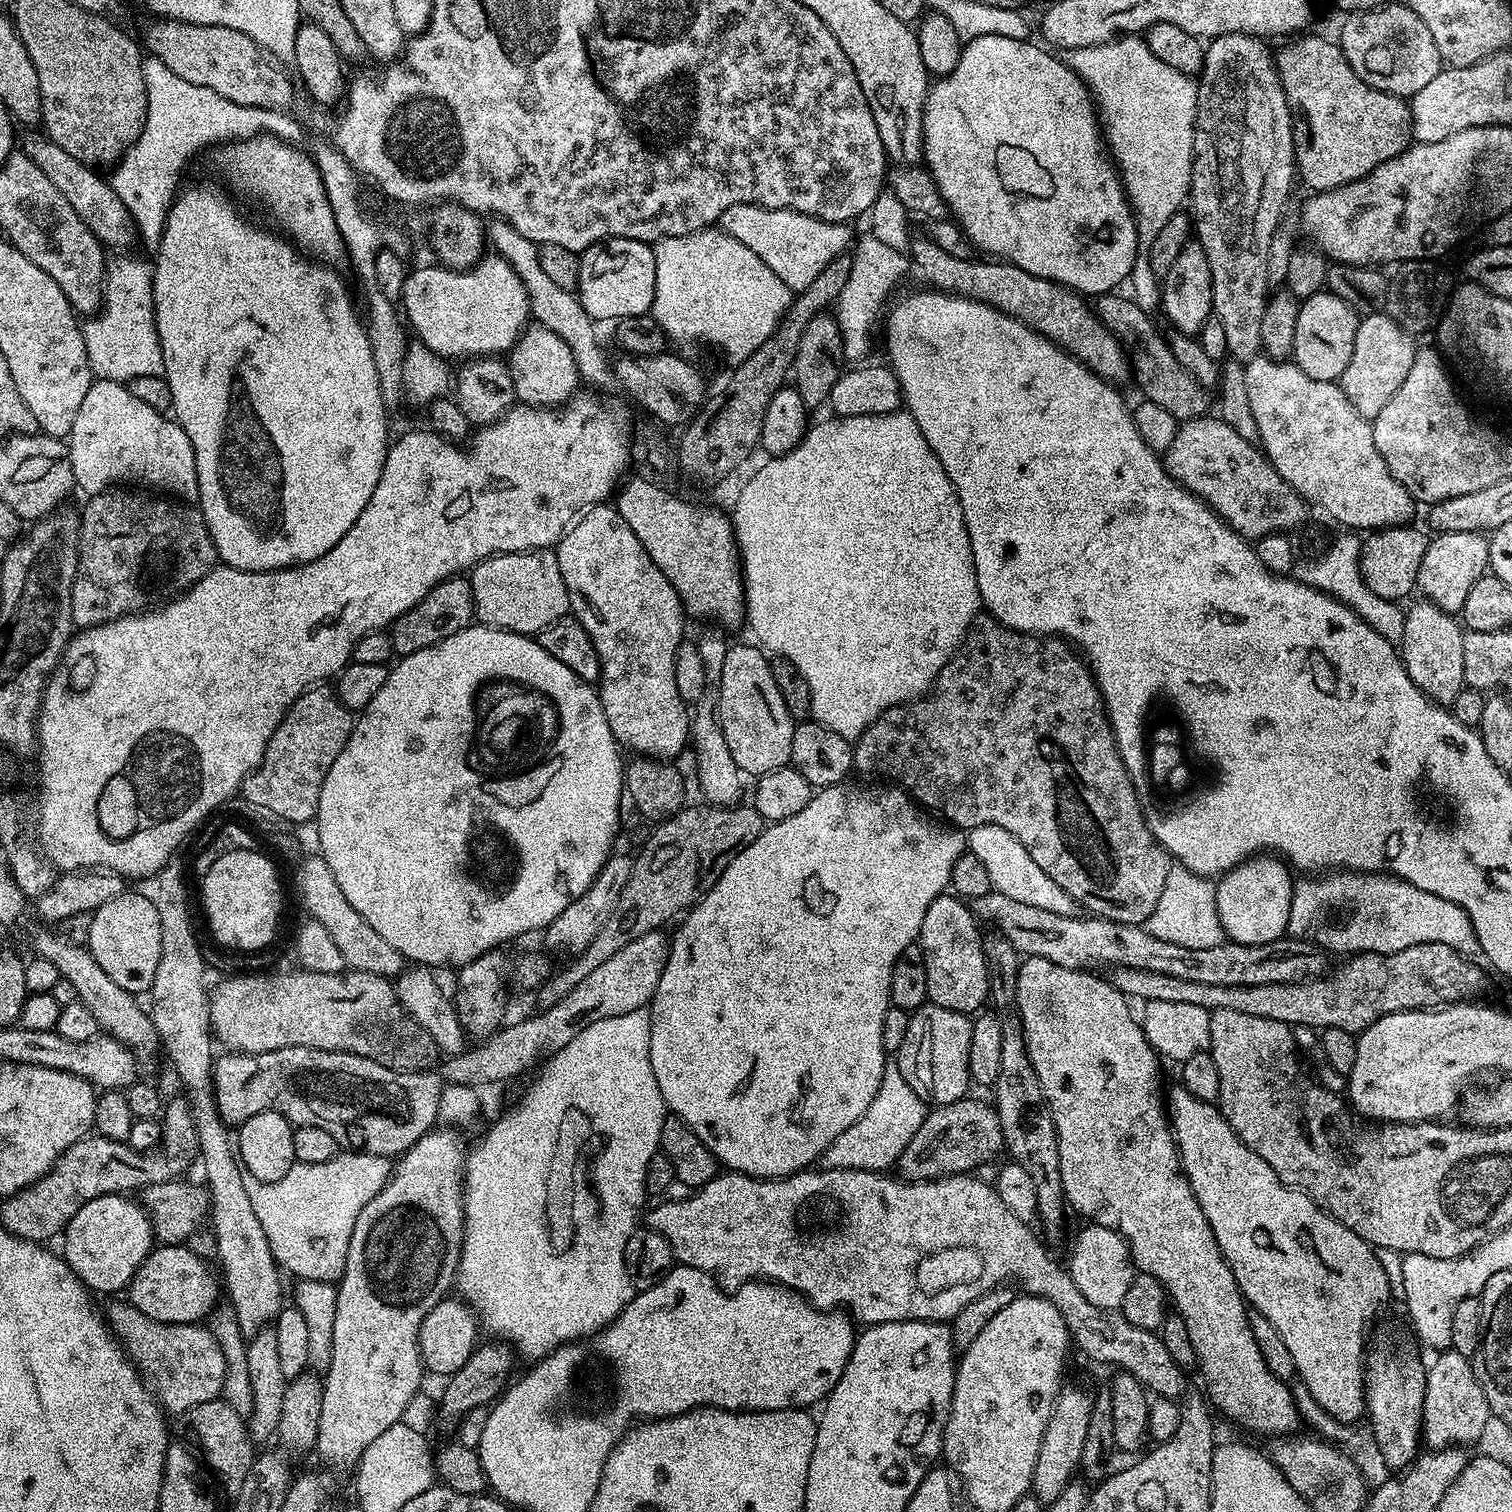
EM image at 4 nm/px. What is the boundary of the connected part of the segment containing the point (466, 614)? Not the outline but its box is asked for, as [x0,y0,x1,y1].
[390,574,476,657]

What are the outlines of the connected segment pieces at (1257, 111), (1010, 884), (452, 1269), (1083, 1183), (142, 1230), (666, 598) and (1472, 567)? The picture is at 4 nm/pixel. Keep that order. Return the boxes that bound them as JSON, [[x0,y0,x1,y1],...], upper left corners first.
[[1190,32,1294,362],[966,824,1078,915],[314,1126,466,1472],[1015,956,1302,1438],[63,1194,154,1293],[554,503,690,762],[1416,532,1489,614]]

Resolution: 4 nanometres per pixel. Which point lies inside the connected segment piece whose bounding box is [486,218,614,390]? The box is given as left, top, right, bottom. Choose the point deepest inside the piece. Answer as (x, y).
(555, 309)

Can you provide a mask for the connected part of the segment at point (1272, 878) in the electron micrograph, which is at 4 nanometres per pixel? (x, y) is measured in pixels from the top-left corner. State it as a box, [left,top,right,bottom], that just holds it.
[1215,854,1294,944]

